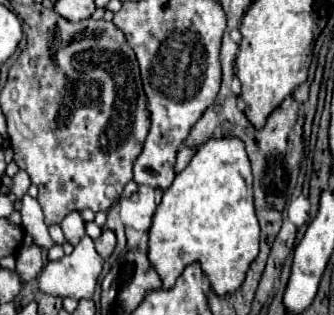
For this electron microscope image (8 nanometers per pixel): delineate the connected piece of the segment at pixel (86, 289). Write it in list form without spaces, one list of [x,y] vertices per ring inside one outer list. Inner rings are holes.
[[[86,235],[70,255],[48,261],[38,277],[42,293],[72,299],[90,299],[94,295],[104,259],[96,253],[94,241]]]

